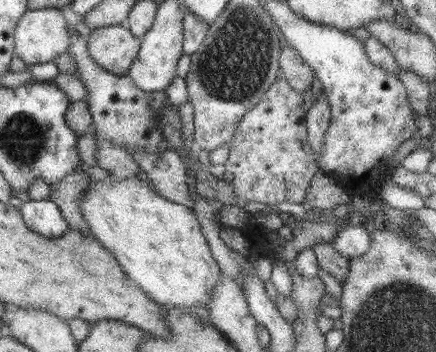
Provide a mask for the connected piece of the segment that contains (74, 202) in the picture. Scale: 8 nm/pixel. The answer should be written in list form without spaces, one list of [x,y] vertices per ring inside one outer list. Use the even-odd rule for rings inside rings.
[[[80,169],[62,176],[56,184],[49,187],[48,199],[55,203],[61,211],[69,229],[82,232],[82,234],[90,234],[90,231],[88,231],[88,225],[82,219],[78,202],[80,202],[84,190],[90,184],[92,184],[92,181],[90,181],[85,171]]]

